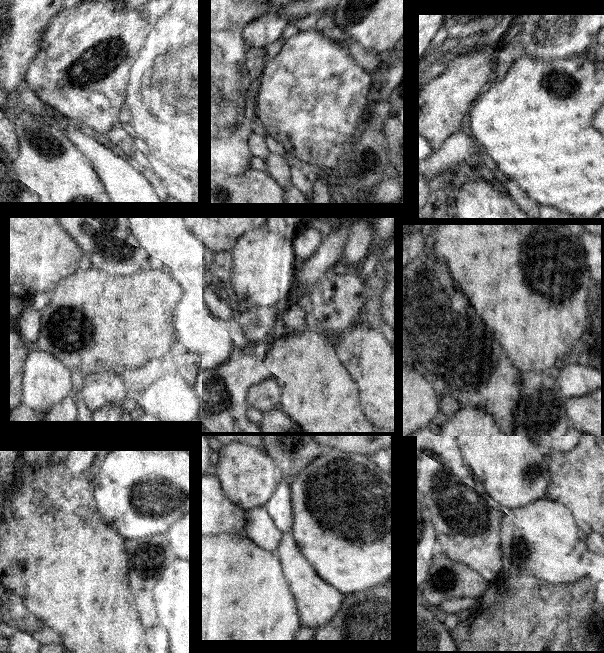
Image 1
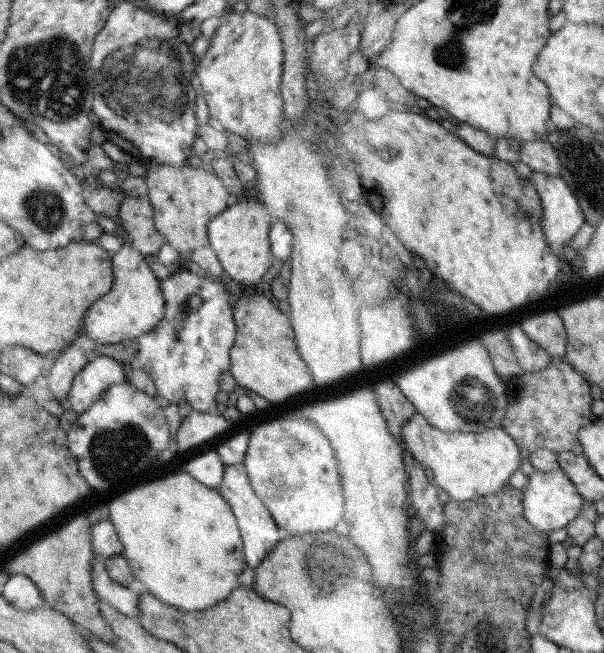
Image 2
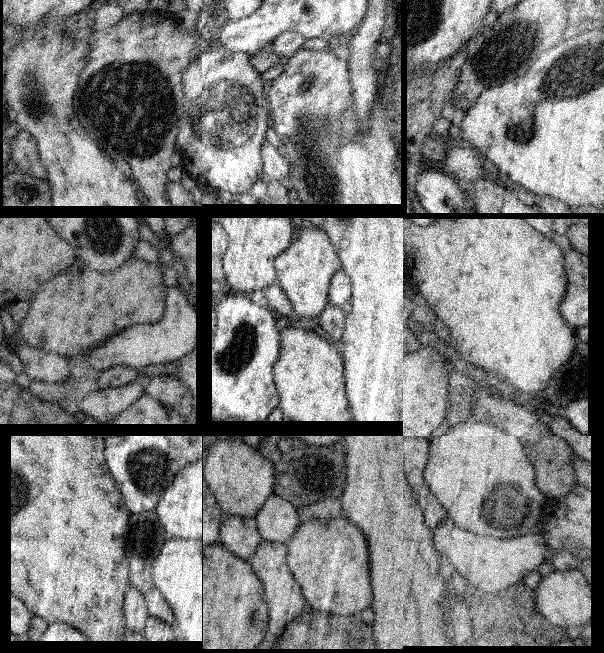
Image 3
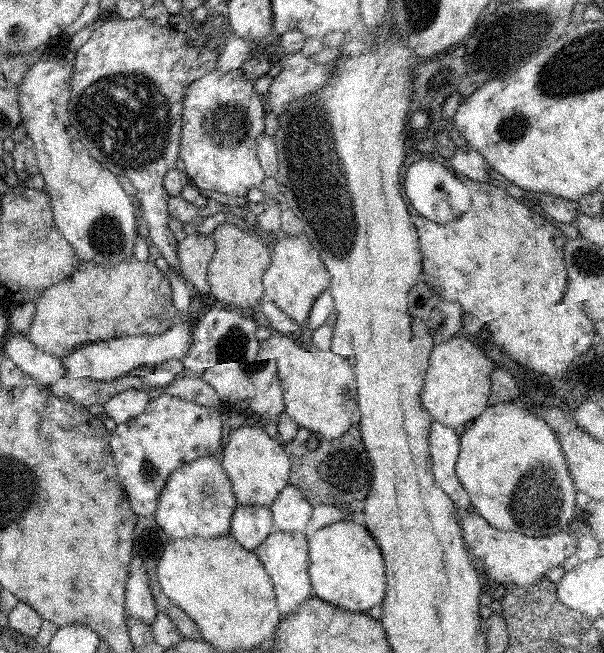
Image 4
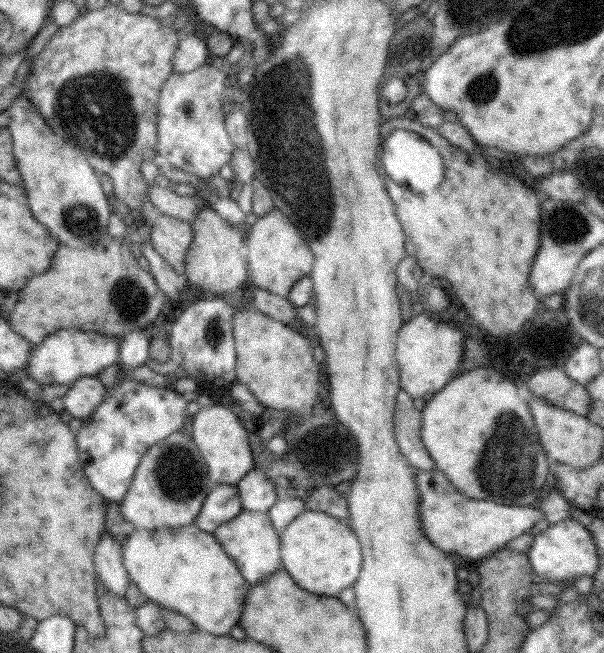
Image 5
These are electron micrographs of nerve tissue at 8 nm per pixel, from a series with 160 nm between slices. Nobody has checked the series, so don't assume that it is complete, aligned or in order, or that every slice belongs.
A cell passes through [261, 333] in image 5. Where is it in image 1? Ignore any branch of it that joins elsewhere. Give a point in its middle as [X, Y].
[307, 362]

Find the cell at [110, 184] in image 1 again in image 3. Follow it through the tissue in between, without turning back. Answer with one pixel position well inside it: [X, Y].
[147, 345]

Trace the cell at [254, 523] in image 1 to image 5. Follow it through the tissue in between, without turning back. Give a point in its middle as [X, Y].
[223, 506]

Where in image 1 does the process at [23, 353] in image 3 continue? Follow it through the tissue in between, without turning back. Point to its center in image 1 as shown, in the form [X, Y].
[100, 391]

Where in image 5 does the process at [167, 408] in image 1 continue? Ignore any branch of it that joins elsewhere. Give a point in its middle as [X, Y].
[85, 398]

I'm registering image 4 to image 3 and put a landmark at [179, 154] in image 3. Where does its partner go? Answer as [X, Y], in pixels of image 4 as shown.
[173, 161]

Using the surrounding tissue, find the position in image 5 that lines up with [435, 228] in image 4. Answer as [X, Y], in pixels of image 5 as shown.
[411, 198]

